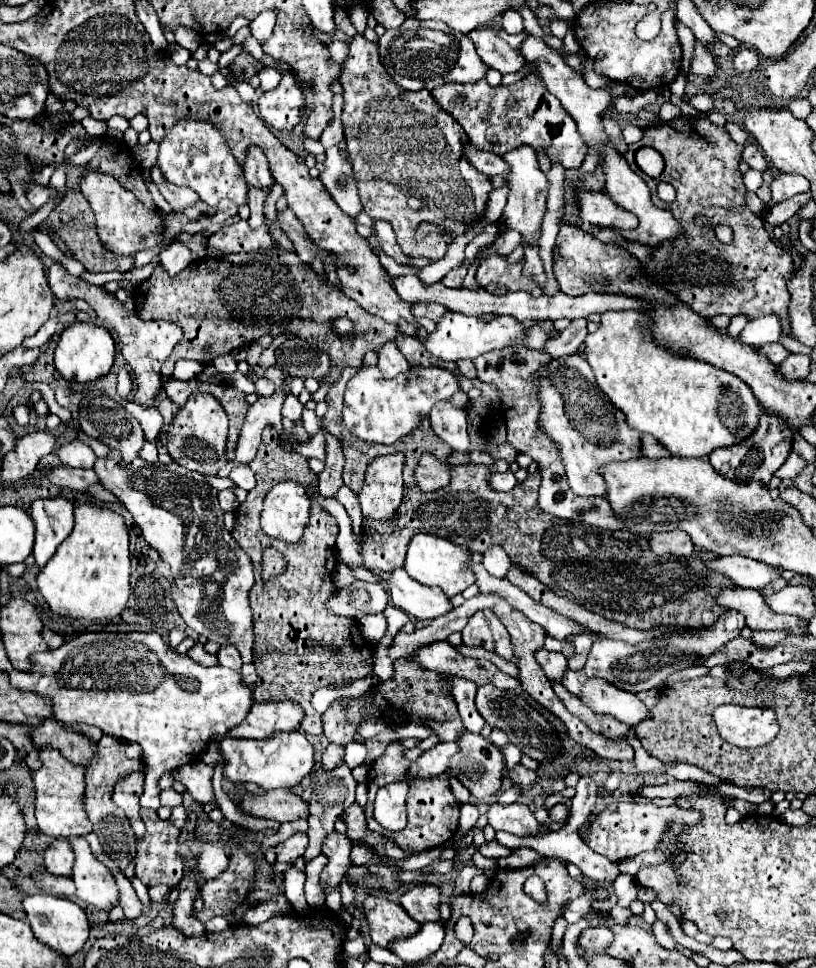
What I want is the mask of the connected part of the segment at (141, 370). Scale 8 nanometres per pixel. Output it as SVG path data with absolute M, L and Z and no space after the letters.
M52 260L52 266L48 270L48 284L50 290L56 298L60 300L70 300L70 298L82 298L90 304L90 308L98 314L98 320L104 326L110 326L120 340L120 352L126 360L126 364L130 366L136 390L134 390L134 404L140 404L144 408L154 408L154 400L156 396L164 390L162 388L162 376L160 376L160 368L164 364L164 360L172 354L174 346L180 344L182 340L182 328L174 326L172 322L164 322L164 320L142 320L136 316L136 312L128 312L122 302L108 294L102 286L92 286L76 276L70 276L56 260Z

